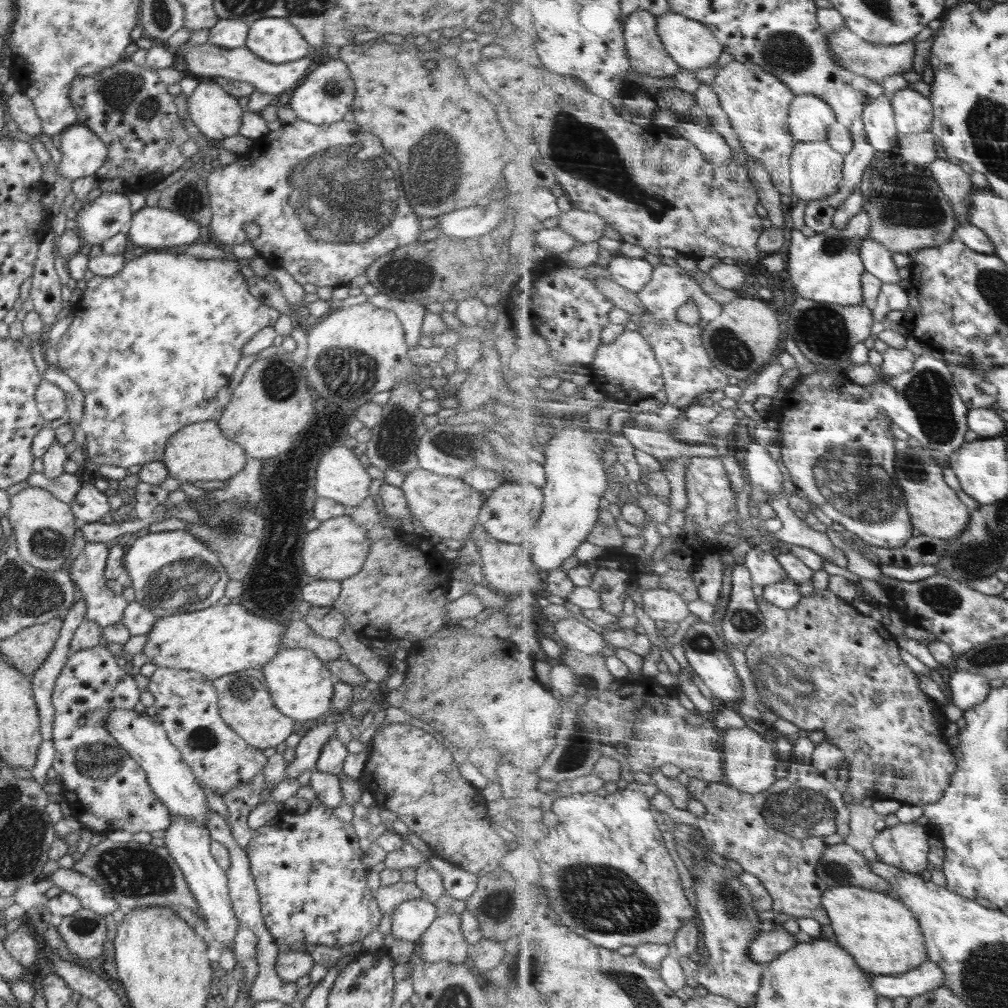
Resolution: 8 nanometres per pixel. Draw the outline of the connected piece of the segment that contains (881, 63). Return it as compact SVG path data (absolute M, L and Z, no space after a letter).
M845 26L836 32L828 32L829 45L831 53L841 65L848 70L871 78L879 83L884 82L888 76L894 74L904 74L914 70L914 60L916 60L916 44L912 41L902 43L901 45L879 45L874 44L859 36L857 31Z

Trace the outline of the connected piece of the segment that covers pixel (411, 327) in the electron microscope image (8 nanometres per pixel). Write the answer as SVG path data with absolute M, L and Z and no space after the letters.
M380 293L368 297L368 302L378 308L385 308L395 312L396 317L400 320L402 329L404 329L406 346L410 349L419 345L423 318L428 311L423 304L404 302L404 300L390 298Z

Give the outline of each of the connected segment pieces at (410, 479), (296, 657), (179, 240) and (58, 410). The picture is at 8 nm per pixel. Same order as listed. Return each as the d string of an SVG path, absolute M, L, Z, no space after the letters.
M419 466L405 474L401 489L410 512L436 539L465 541L469 538L474 524L479 522L479 510L483 505L484 496L461 478L434 474Z
M302 648L282 649L266 666L262 666L265 684L275 707L288 718L305 722L322 714L331 713L336 680L312 650Z
M144 206L133 214L127 232L131 246L145 246L151 250L194 244L200 236L196 222L162 208Z
M41 379L35 392L35 401L46 423L68 415L64 391L53 382Z

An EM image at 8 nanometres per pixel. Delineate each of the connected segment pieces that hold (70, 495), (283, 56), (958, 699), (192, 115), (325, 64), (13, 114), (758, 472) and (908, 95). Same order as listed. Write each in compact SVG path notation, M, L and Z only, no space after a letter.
M34 472L27 480L30 486L37 486L48 490L54 497L62 502L72 505L76 493L81 489L77 476L74 473L62 473L58 478L46 478L43 472Z
M259 18L249 25L245 47L266 62L284 64L306 57L309 44L285 18Z
M968 670L955 672L952 676L948 676L947 680L951 685L953 704L964 712L981 705L990 697L993 690L986 675L970 673Z
M212 81L199 82L193 94L187 98L187 113L189 119L200 129L200 132L213 144L224 138L240 134L242 108L238 99L230 96L221 86Z
M324 57L316 67L316 70L309 71L302 79L290 98L290 108L294 110L300 120L315 125L328 125L341 121L347 112L350 112L355 97L355 86L346 63L340 59Z
M22 90L10 95L4 102L8 119L14 120L18 125L18 131L37 137L42 134L42 121L37 115L34 103Z
M754 442L743 453L746 465L745 473L753 486L771 493L780 492L784 488L784 472L780 470L778 461L770 454L770 450Z
M909 86L890 95L902 134L924 134L933 130L936 120L933 99Z

